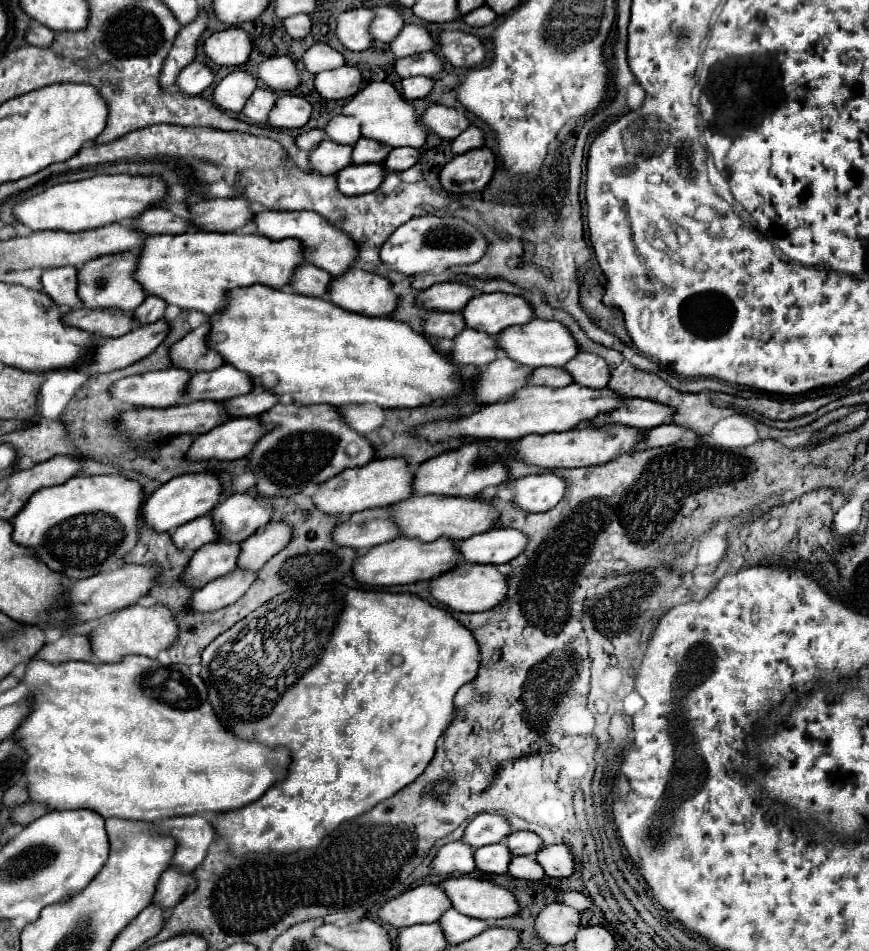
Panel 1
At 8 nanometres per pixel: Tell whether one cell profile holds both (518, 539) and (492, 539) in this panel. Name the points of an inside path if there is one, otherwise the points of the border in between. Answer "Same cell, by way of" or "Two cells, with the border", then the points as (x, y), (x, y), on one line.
Same cell, by way of (505, 539)

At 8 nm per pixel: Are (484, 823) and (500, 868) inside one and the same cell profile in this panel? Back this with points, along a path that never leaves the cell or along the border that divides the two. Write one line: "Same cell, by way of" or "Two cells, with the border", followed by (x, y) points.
Two cells, with the border (475, 849), (483, 846), (488, 846), (489, 844), (504, 842)

